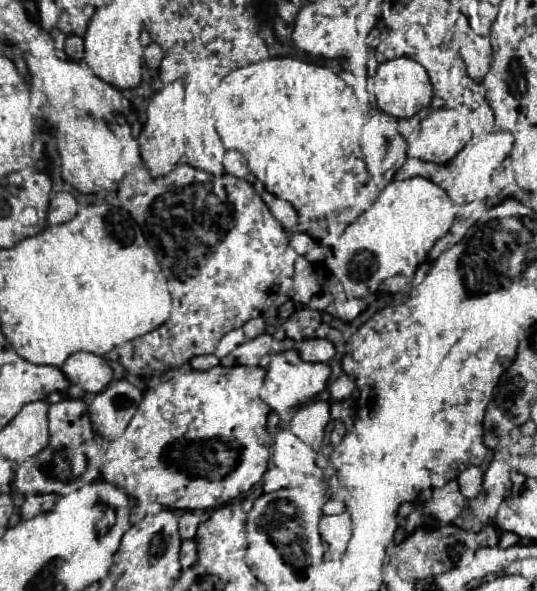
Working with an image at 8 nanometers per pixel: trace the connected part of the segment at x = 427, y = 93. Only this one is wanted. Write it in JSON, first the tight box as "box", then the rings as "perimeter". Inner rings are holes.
{"box":[374,59,434,119],"perimeter":[[[390,59],[384,61],[376,71],[376,85],[374,85],[374,97],[378,107],[396,117],[396,119],[410,119],[422,111],[430,109],[430,101],[434,97],[432,83],[428,79],[428,73],[414,61],[414,59]]]}

